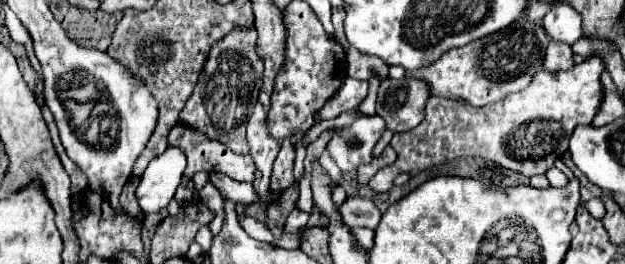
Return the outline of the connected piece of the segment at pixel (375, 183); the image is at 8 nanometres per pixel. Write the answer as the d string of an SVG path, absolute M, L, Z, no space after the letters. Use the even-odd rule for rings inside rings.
M589 57L569 71L537 71L527 89L507 95L501 103L485 107L469 107L469 103L431 97L425 119L415 129L393 135L397 161L377 171L371 177L369 187L385 193L391 189L391 181L399 173L417 175L427 167L475 155L495 161L525 177L545 175L555 159L569 149L573 129L579 123L591 123L597 115L605 95L601 85L603 69L605 61L601 57Z

